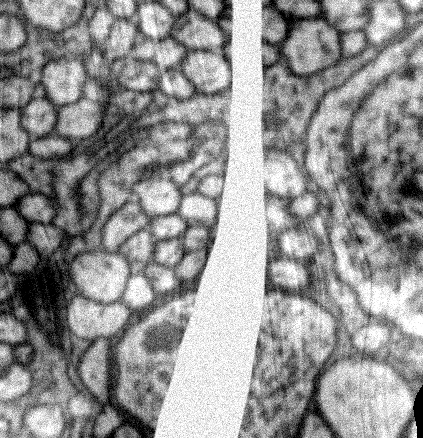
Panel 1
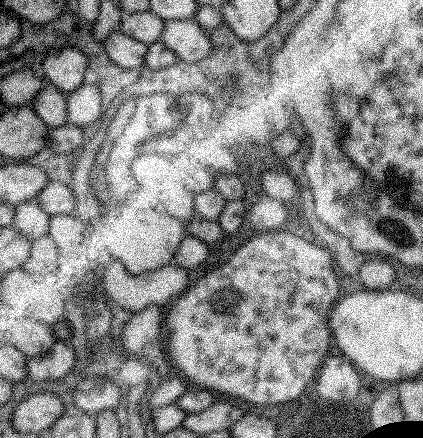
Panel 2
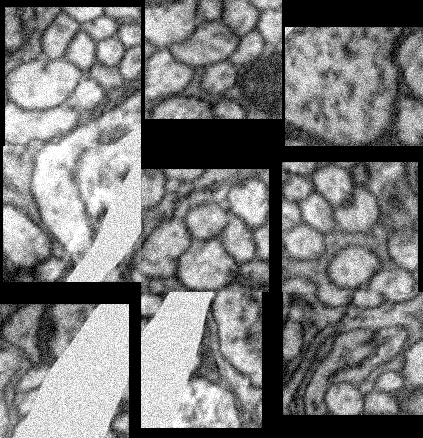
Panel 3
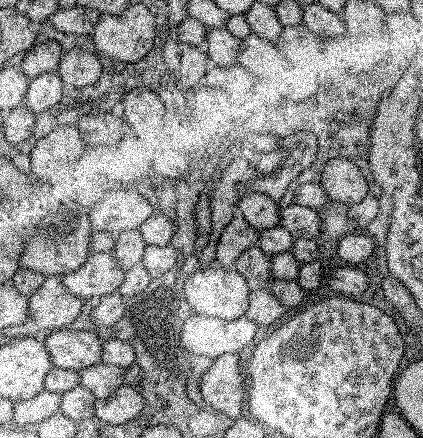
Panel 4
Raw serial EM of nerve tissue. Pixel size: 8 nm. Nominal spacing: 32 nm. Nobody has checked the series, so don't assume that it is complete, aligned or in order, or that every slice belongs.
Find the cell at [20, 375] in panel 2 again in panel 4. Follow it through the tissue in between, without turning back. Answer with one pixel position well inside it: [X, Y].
[78, 404]

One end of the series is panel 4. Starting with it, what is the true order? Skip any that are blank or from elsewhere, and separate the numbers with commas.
4, 1, 3, 2

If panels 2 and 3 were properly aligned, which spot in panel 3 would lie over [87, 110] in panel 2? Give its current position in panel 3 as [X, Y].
[288, 345]

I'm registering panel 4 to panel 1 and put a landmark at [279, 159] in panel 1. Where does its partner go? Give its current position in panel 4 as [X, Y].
[340, 164]

